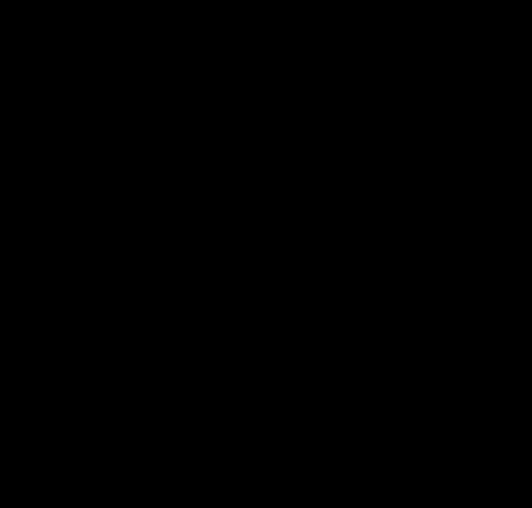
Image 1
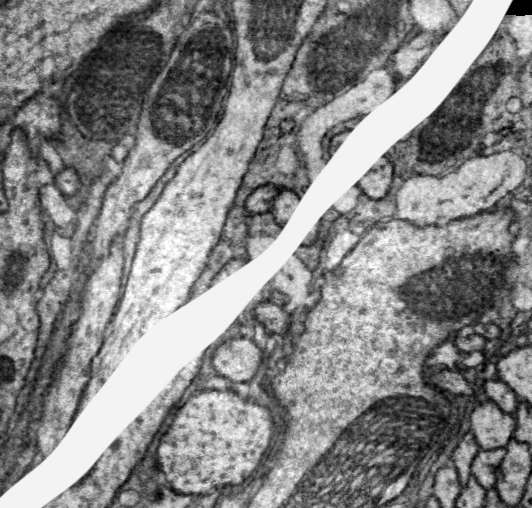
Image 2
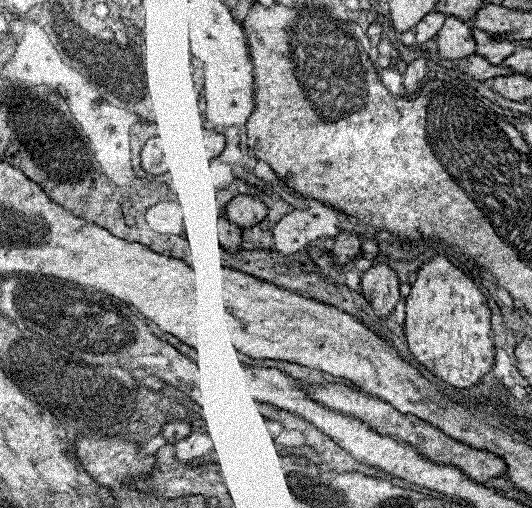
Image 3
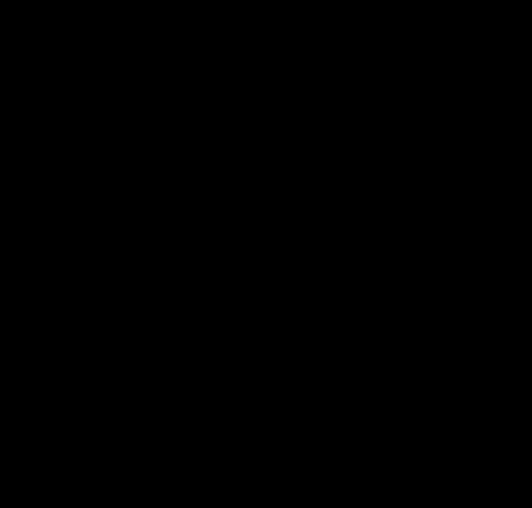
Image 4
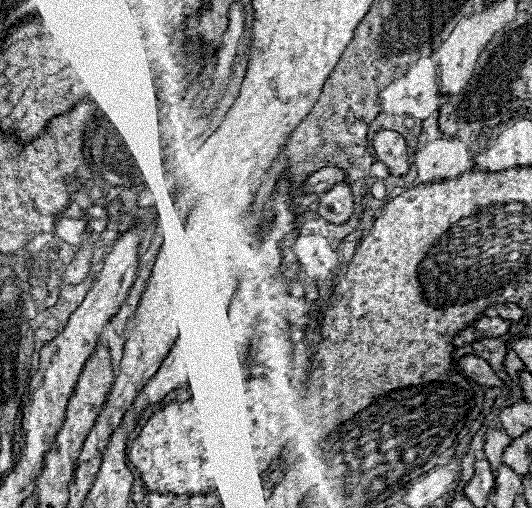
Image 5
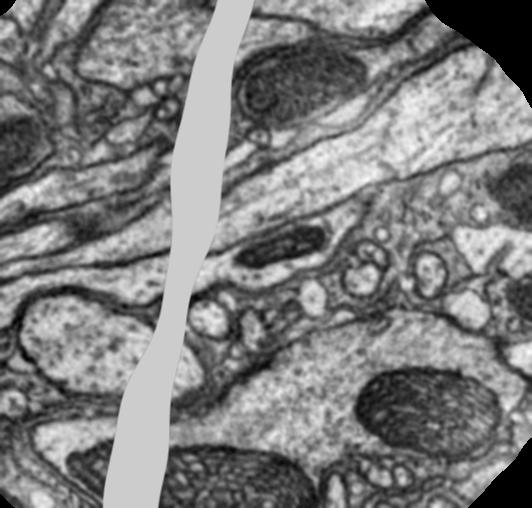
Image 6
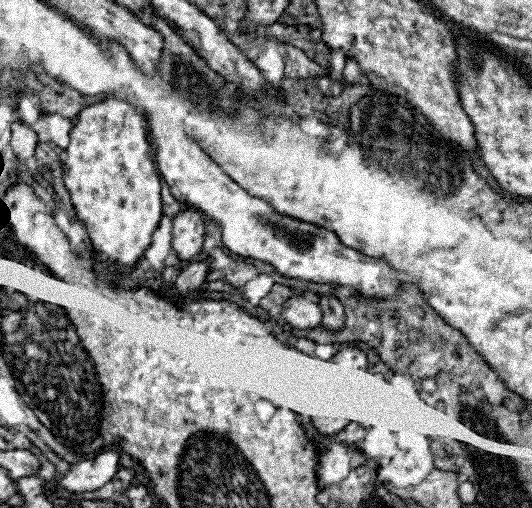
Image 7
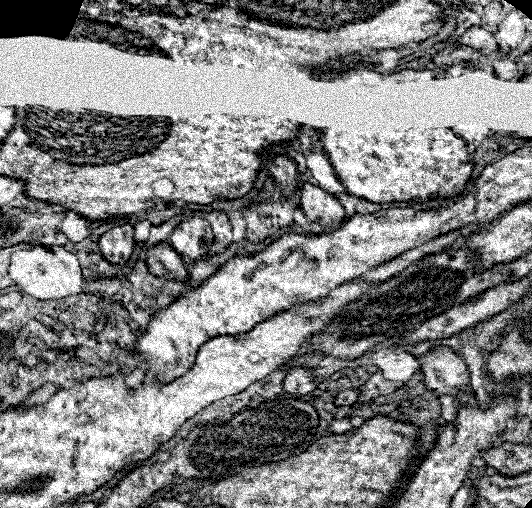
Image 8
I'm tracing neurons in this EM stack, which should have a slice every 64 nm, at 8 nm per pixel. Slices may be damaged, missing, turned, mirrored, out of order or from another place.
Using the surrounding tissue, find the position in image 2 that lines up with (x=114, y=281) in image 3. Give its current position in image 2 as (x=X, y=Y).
(x=229, y=123)

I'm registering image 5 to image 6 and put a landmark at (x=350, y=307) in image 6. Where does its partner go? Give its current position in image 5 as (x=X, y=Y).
(x=353, y=235)

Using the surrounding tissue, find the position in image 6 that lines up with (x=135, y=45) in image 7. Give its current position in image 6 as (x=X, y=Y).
(x=28, y=252)

